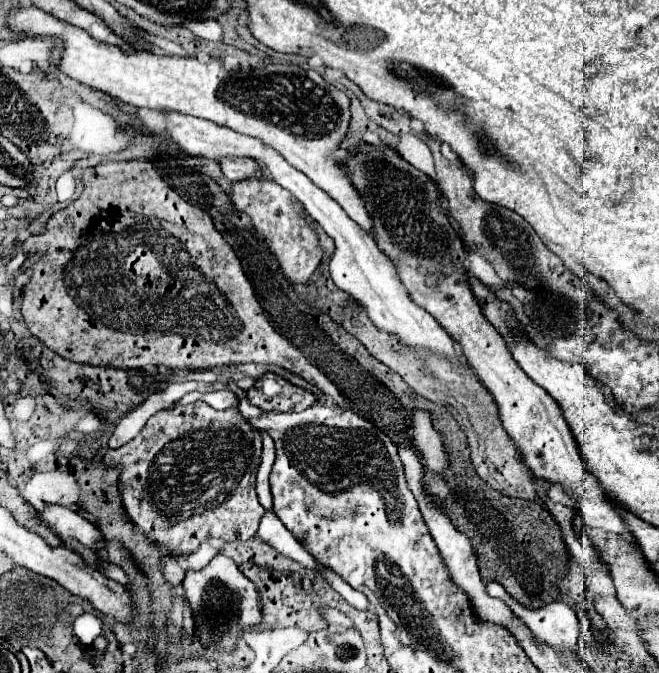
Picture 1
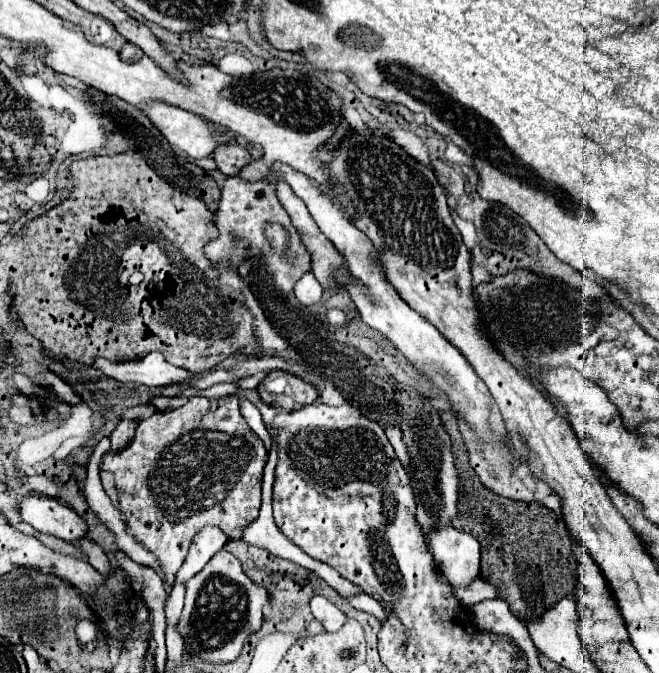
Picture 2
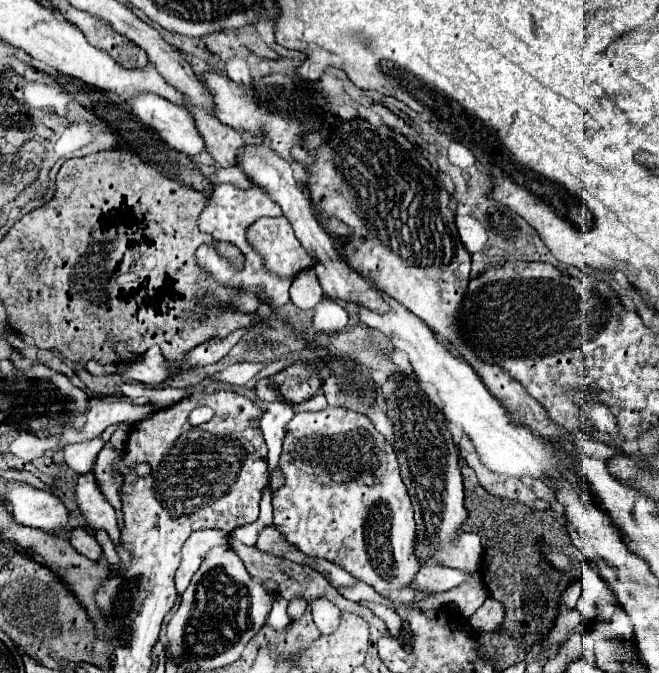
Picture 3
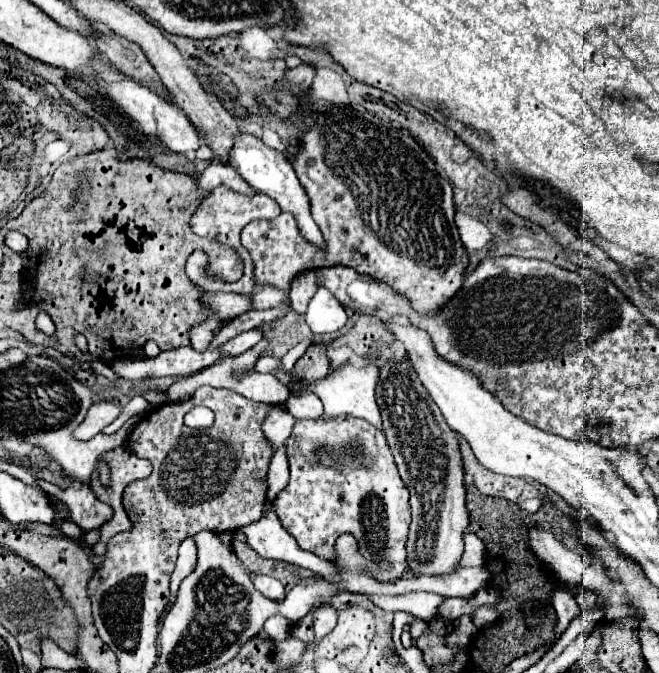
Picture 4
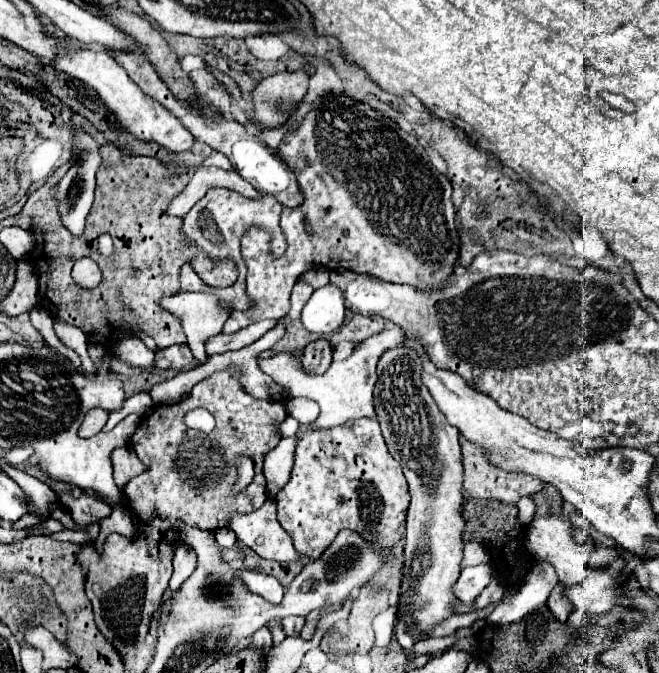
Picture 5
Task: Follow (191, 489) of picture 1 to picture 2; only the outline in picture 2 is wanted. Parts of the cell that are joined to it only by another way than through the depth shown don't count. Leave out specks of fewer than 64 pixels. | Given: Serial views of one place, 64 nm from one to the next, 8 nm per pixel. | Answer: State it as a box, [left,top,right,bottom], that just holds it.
[102,396,268,602]

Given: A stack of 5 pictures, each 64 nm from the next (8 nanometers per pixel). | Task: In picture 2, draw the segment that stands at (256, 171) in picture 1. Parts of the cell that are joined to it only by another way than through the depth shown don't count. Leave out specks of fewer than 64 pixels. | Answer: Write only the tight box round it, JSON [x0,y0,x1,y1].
[212,140,250,176]

